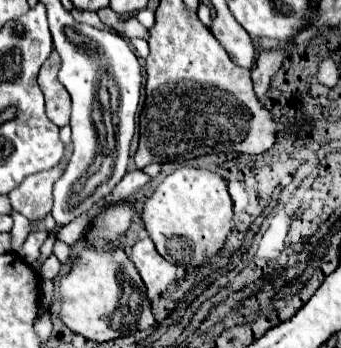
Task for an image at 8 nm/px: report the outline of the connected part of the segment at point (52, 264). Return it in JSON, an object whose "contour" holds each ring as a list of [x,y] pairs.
{"contour":[[[50,255],[50,257],[46,259],[46,263],[44,263],[42,277],[44,277],[44,279],[56,279],[58,271],[60,271],[60,261],[58,261],[54,255]]]}

